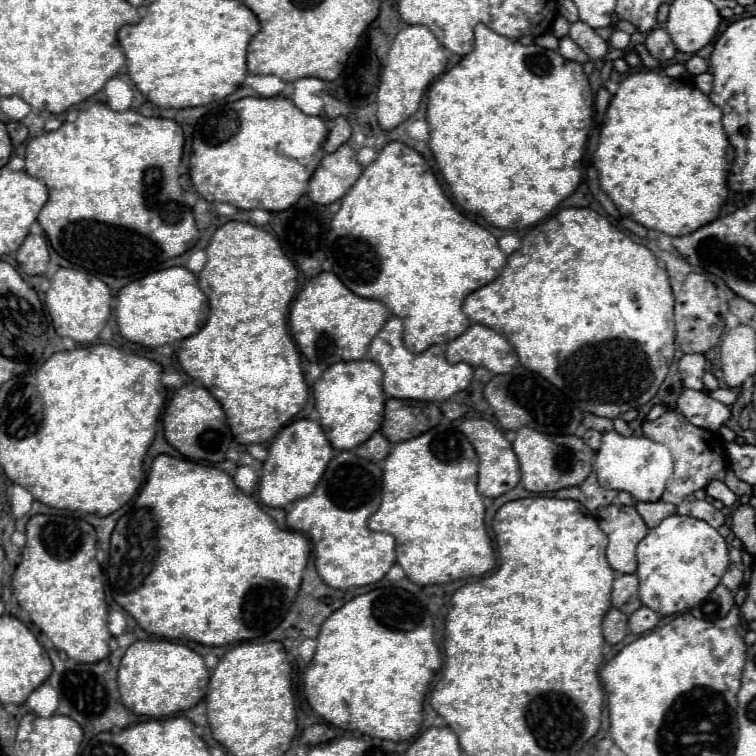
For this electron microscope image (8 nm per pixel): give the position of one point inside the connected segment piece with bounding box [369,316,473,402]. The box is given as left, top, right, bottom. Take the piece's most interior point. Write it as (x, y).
(428, 376)

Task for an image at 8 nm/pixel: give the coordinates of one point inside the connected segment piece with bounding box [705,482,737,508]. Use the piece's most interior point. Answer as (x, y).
(718, 490)

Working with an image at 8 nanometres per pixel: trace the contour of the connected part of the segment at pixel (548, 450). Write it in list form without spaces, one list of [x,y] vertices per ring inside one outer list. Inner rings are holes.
[[[519,428],[515,432],[513,450],[521,464],[521,484],[525,490],[541,494],[569,486],[579,486],[591,472],[595,452],[577,436],[553,436],[541,434],[533,428]]]

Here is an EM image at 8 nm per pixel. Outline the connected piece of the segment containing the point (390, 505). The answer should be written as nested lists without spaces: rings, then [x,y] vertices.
[[[441,422],[439,426],[431,428],[429,432],[417,436],[417,438],[411,438],[411,440],[405,440],[405,442],[399,442],[393,446],[391,454],[387,456],[381,462],[375,463],[381,466],[381,504],[377,506],[377,512],[369,518],[369,528],[371,530],[379,530],[379,532],[387,532],[391,536],[395,536],[397,540],[397,564],[405,570],[407,578],[419,586],[427,586],[427,584],[447,584],[447,582],[453,582],[453,580],[461,580],[461,578],[473,578],[473,576],[483,576],[485,572],[489,572],[493,566],[495,566],[495,554],[493,544],[487,536],[487,530],[485,530],[485,504],[483,504],[483,496],[477,492],[477,454],[471,446],[471,442],[463,436],[463,432],[451,424],[451,422]]]

